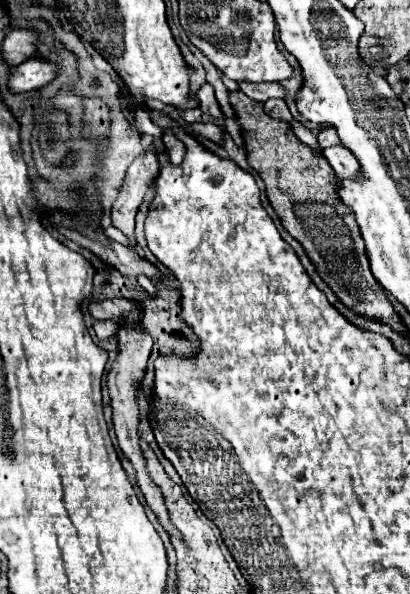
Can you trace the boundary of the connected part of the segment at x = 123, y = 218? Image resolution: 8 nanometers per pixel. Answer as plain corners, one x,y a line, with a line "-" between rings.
148,147
148,151
130,165
128,169
130,179
126,179
124,189
120,191
120,197
112,207
112,225
118,227
122,233
126,233
132,243
136,243
134,215
140,203
144,201
148,189
152,187
156,173
158,173
158,159
154,155
154,147

